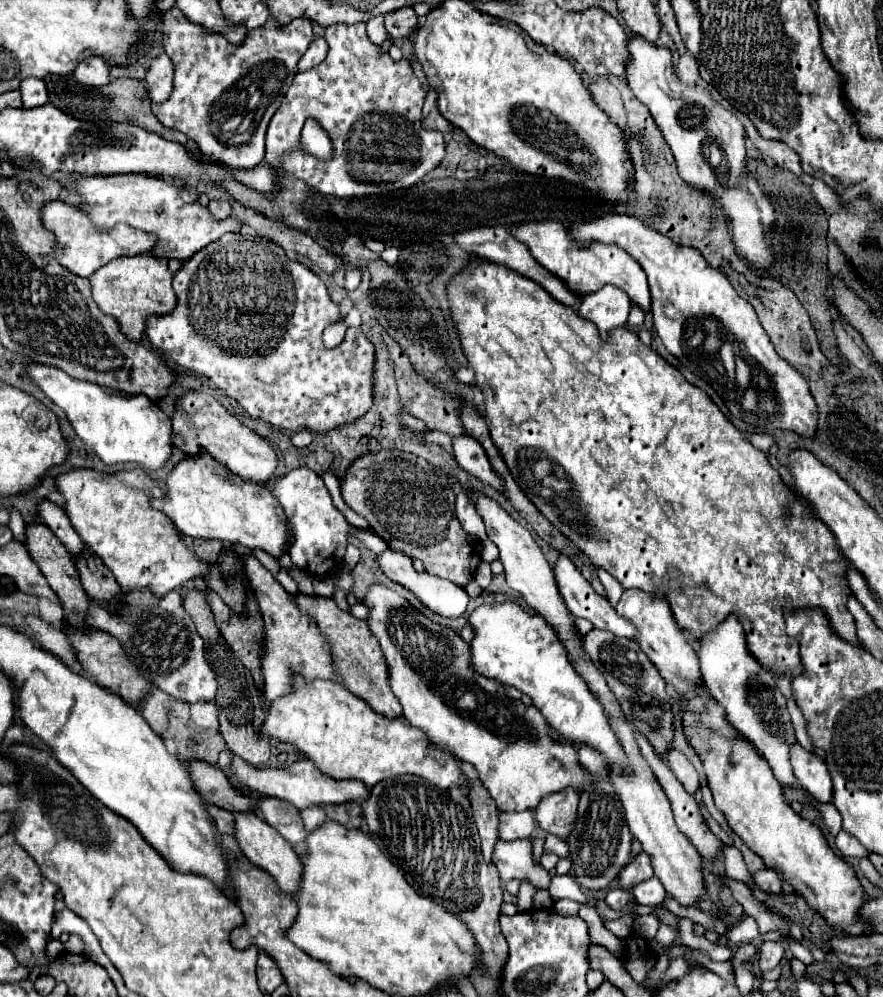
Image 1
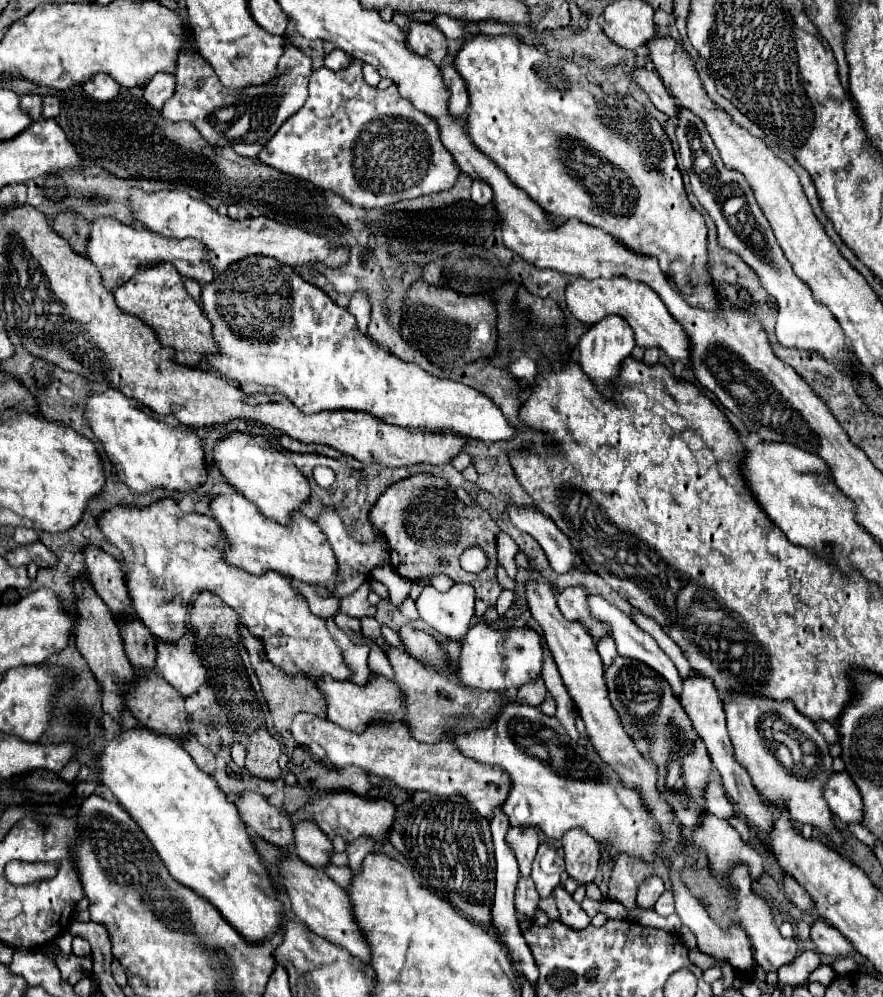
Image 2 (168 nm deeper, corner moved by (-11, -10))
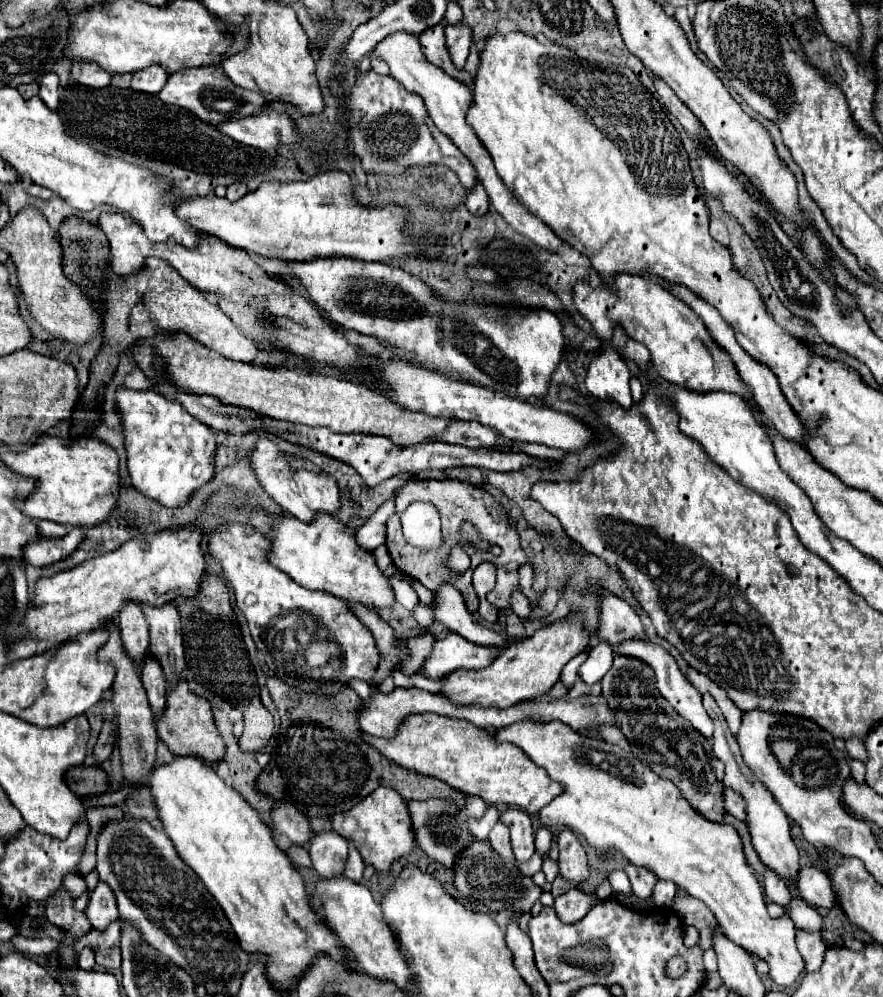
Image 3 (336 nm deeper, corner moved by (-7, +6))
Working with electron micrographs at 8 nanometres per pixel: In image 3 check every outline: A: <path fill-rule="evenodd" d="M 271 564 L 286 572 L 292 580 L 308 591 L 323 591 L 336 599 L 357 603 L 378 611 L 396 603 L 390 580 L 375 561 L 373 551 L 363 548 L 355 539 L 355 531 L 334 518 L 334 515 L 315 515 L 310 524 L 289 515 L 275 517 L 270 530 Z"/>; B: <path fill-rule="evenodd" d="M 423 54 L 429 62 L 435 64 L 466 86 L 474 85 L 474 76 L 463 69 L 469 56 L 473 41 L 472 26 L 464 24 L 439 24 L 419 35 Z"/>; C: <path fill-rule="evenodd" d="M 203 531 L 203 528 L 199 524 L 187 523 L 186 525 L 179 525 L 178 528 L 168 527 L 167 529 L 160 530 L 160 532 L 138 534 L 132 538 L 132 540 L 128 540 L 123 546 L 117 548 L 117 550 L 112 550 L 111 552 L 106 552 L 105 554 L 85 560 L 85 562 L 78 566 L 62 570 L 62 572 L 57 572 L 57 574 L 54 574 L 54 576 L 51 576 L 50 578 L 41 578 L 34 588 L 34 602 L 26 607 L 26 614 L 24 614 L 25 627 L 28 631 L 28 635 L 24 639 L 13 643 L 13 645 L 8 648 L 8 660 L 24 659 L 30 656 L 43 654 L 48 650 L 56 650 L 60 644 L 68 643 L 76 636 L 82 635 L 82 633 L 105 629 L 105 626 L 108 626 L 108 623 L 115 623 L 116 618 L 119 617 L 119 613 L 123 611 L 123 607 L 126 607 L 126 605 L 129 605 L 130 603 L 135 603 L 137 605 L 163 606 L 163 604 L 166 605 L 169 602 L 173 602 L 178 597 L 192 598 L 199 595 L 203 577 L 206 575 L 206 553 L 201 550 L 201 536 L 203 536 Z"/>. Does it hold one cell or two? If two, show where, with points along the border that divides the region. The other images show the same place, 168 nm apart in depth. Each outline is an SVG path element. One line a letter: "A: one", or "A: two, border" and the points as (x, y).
A: one
B: two, border (443, 24), (445, 45), (450, 59), (456, 67), (462, 69)
C: one

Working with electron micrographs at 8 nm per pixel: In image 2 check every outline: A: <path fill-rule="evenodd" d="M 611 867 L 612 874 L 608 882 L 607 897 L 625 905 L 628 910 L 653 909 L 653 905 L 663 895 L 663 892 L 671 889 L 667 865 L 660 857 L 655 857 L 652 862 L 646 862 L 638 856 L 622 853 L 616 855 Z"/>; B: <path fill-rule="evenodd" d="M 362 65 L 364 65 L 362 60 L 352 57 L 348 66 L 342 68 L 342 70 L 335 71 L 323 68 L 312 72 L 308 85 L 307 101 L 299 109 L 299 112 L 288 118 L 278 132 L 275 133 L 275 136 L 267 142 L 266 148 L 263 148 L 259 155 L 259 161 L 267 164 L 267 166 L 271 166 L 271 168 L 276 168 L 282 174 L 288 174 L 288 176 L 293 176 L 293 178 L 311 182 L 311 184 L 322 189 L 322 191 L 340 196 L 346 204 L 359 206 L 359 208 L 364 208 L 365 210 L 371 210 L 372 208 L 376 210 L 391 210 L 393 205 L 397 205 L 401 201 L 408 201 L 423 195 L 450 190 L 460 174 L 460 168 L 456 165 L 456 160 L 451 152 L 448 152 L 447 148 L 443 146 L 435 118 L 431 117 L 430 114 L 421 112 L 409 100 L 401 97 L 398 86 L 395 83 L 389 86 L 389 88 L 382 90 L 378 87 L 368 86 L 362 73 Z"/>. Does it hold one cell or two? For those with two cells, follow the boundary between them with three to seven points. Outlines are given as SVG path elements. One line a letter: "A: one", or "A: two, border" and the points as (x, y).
A: two, border (666, 890), (658, 875), (649, 875), (636, 891), (636, 903), (640, 908)
B: one

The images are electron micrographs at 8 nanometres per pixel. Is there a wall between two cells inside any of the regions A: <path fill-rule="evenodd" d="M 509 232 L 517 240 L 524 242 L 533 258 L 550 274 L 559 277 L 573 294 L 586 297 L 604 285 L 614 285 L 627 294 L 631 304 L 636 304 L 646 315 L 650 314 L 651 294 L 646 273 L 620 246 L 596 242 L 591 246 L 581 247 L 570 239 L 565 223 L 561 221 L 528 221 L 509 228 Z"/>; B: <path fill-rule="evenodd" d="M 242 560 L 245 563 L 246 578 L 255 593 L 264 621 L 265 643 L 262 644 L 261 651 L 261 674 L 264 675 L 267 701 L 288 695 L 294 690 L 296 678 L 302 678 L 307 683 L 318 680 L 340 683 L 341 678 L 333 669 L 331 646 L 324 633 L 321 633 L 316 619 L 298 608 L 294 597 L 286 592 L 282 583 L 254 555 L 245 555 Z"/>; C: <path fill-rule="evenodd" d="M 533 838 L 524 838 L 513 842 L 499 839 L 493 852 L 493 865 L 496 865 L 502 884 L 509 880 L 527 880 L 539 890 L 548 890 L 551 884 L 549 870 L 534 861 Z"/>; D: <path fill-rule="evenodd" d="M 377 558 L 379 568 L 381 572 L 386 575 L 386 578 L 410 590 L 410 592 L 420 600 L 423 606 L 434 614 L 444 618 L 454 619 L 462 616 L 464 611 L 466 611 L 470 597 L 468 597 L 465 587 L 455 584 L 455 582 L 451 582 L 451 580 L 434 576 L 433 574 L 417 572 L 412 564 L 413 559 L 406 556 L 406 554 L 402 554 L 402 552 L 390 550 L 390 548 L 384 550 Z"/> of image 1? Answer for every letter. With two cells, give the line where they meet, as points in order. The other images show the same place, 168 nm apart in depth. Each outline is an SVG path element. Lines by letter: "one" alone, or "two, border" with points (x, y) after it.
A: one
B: one
C: one
D: one

